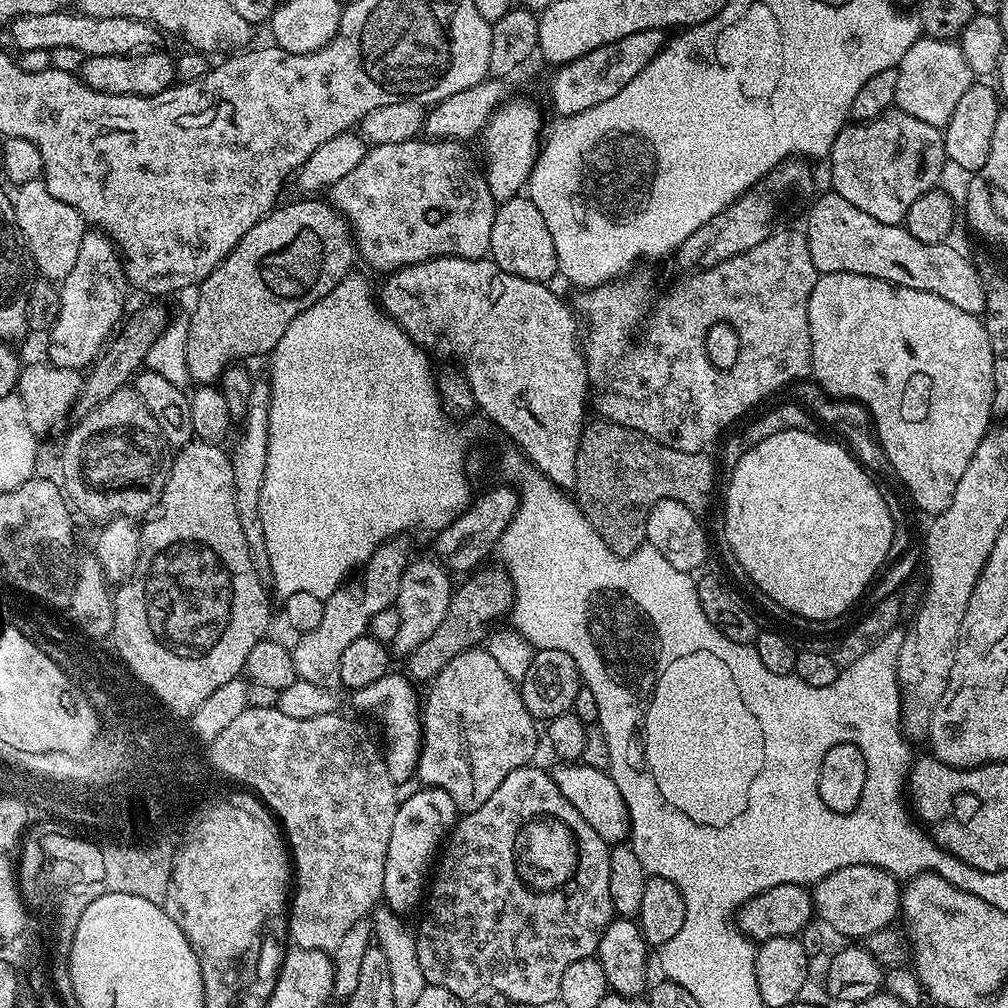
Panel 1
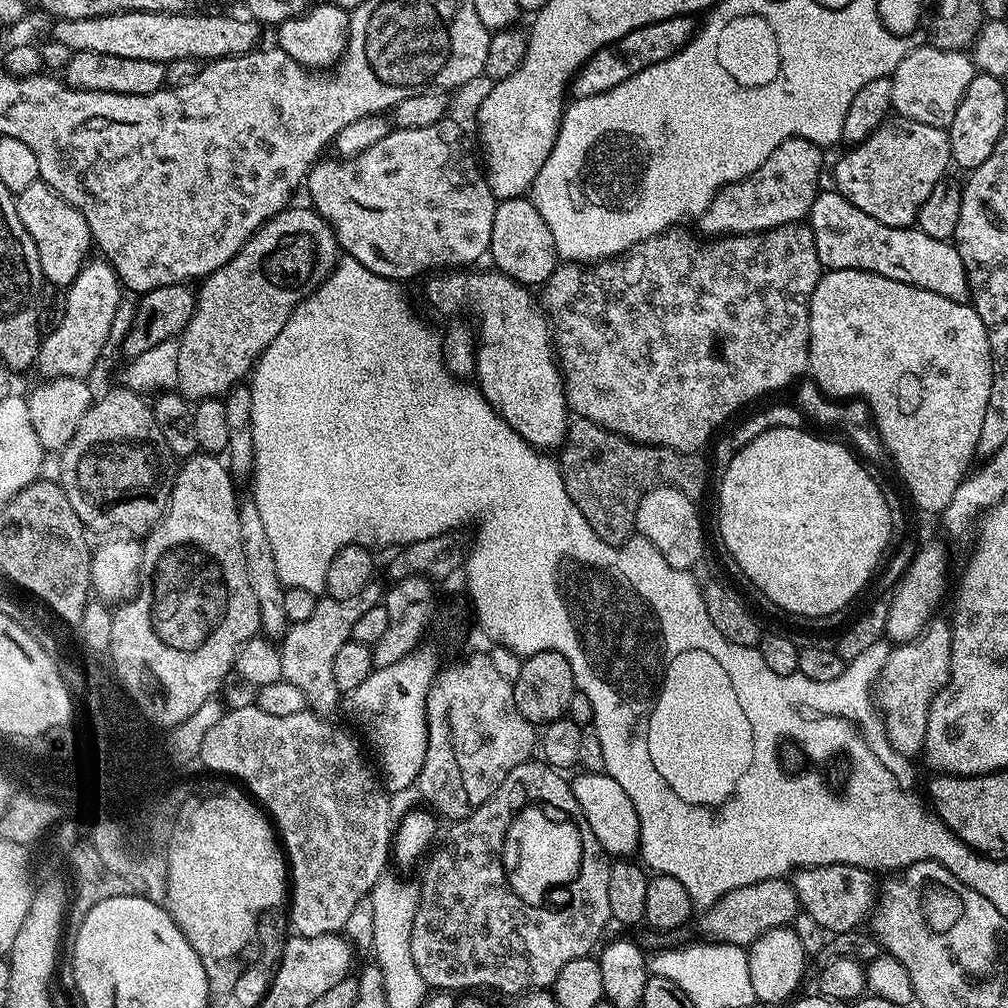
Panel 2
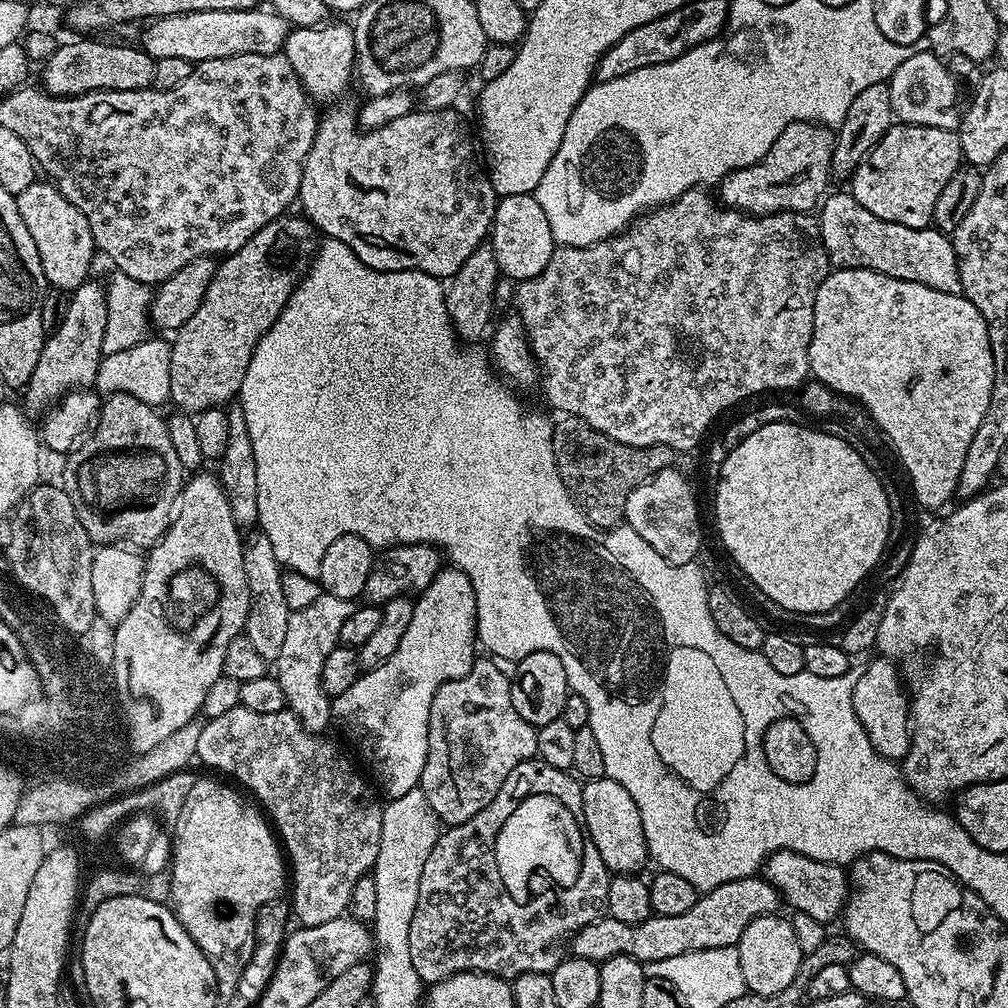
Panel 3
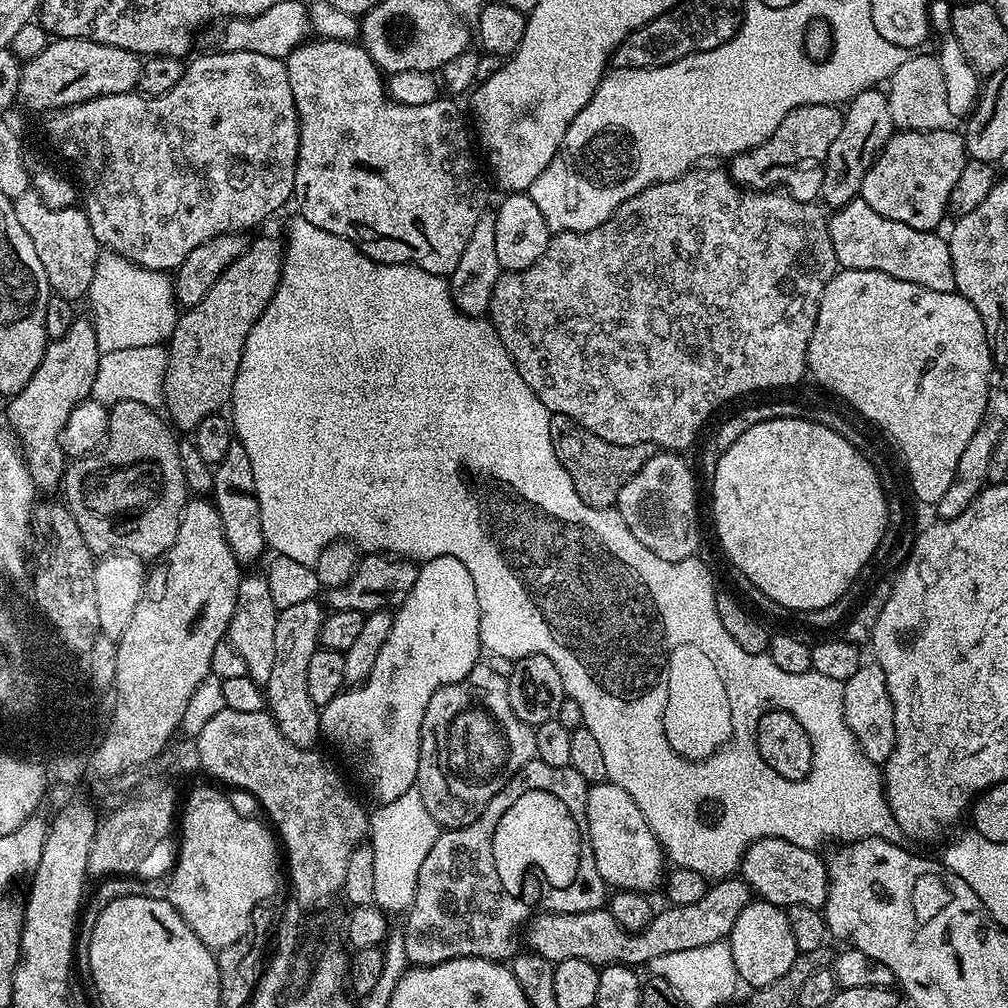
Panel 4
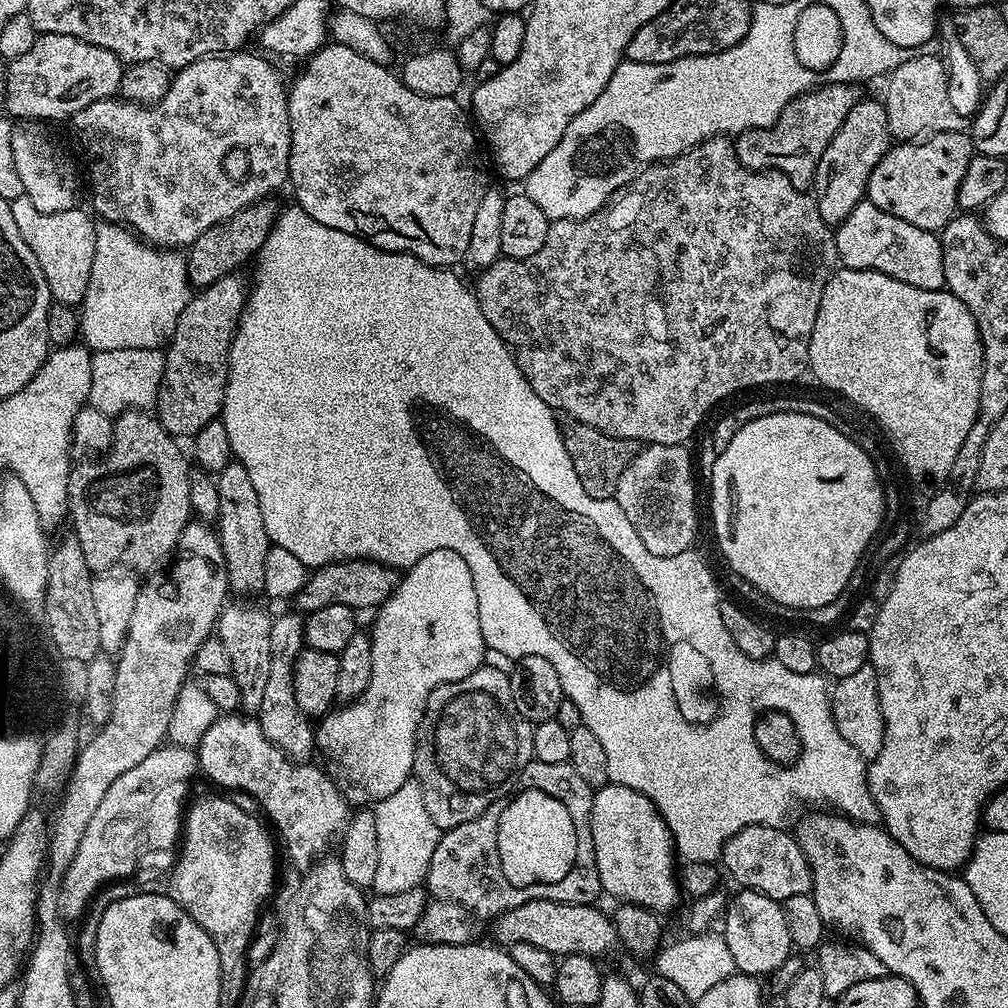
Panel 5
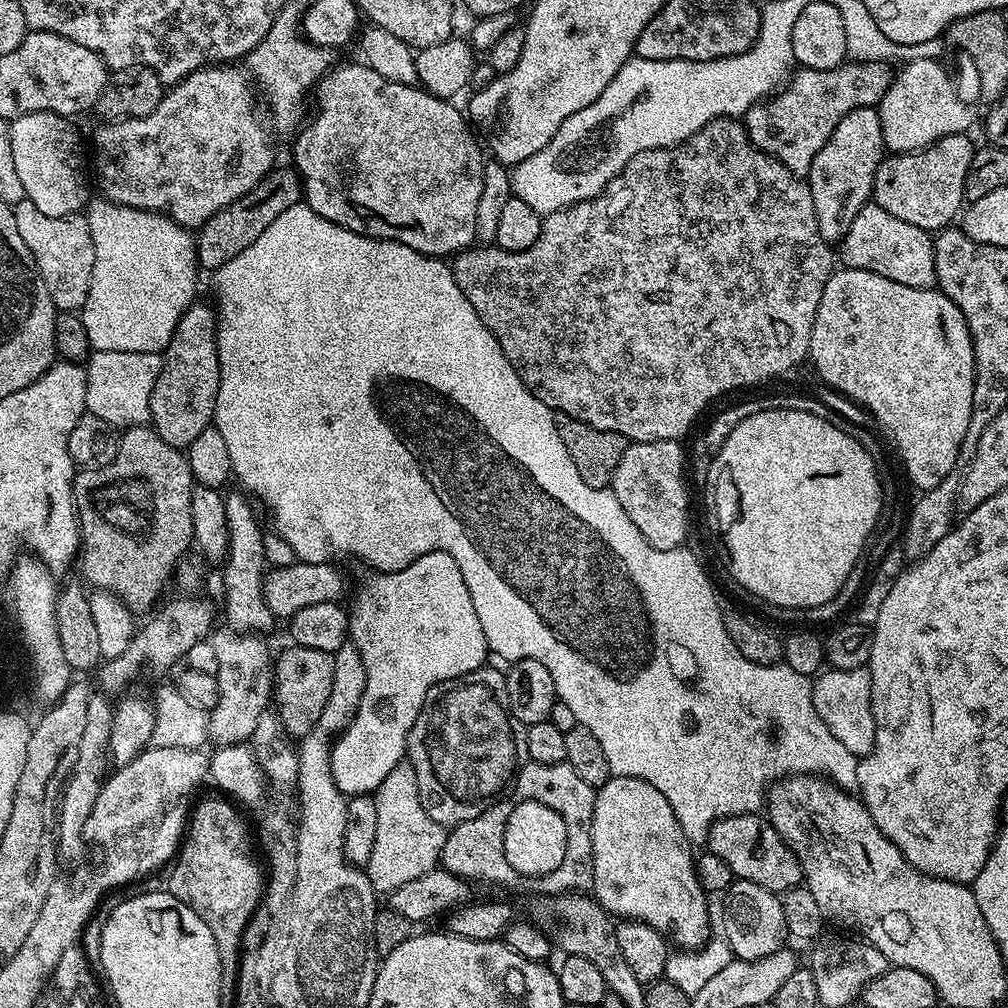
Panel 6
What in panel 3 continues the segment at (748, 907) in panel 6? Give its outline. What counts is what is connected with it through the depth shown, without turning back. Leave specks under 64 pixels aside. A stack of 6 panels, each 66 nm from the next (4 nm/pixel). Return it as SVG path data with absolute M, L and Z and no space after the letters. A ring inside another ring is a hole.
M773 914L754 918L746 930L742 930L742 938L735 947L735 952L742 962L742 978L747 991L769 996L778 994L778 990L786 990L790 982L794 982L794 974L798 974L798 966L805 952L798 946L798 937L794 934L791 919L783 915Z

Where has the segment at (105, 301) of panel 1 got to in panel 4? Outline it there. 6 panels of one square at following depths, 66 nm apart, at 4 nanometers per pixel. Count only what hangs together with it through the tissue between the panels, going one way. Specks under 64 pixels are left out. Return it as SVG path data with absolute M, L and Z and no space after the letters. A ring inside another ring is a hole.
M78 318L65 336L49 343L48 348L42 354L42 363L38 366L38 370L34 370L34 378L30 378L30 382L26 382L26 386L17 396L13 396L7 401L7 427L20 441L20 447L24 449L24 460L28 463L28 469L37 489L59 489L61 487L64 479L66 457L64 451L60 449L60 435L66 424L66 418L70 416L74 406L78 406L83 400L91 397L94 374L98 374L98 362L101 355L98 350L98 338L91 319Z

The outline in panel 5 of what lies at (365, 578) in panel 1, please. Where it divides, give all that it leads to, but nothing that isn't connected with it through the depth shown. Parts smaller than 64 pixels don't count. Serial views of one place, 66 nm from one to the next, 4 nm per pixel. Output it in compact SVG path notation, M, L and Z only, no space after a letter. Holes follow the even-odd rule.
M295 611L292 612L286 613L285 616L276 616L272 621L270 678L267 679L266 691L263 692L258 719L262 726L262 734L266 734L266 738L280 748L288 759L308 762L313 759L312 752L314 756L316 733L313 721L304 715L304 711L300 709L294 698L294 682L292 681L296 660L306 647L304 640L305 617Z

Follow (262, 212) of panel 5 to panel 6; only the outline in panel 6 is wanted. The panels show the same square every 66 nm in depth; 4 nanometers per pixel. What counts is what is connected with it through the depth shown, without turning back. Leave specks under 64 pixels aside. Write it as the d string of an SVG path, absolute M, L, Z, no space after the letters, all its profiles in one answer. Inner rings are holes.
M292 166L280 167L273 167L268 176L262 178L258 186L254 186L254 190L230 202L230 206L218 210L218 214L200 225L196 236L196 262L201 269L221 268L226 262L230 262L230 258L242 254L242 250L246 250L246 246L250 246L250 242L254 242L254 238L258 238L258 234L262 234L262 230L266 230L266 226L270 226L270 222L274 222L278 214L283 214L285 210L290 210L290 206L301 203L300 173Z

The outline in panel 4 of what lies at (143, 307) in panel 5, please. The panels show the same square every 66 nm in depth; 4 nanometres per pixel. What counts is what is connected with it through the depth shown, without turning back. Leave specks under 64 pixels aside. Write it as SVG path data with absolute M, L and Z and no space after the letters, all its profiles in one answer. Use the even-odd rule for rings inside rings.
M105 251L101 255L86 297L86 304L92 307L90 319L101 354L130 350L133 346L154 346L171 340L178 319L172 281L169 273L140 268L116 252Z

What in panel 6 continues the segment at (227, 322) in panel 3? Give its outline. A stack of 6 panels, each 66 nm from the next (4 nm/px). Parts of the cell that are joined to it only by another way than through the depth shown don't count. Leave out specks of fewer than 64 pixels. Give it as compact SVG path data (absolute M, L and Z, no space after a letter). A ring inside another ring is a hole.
M194 302L182 314L178 326L174 326L174 334L162 355L162 370L158 374L158 382L154 382L154 394L150 394L150 424L156 433L172 448L187 450L190 442L202 434L215 421L216 403L218 402L218 386L220 385L220 363L218 362L218 346L216 345L216 310L211 303Z

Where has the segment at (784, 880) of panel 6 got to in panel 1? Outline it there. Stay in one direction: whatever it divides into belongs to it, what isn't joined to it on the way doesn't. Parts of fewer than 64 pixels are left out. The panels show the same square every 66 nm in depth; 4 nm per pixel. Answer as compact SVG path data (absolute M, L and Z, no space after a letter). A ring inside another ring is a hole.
M842 866L842 870L834 870L823 876L811 889L812 906L815 915L838 935L863 938L866 934L874 934L874 930L889 927L895 916L897 919L901 891L901 881L878 866Z

